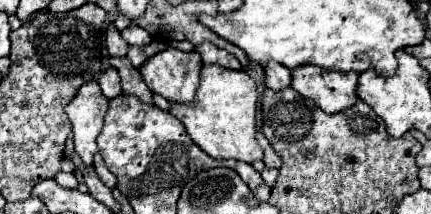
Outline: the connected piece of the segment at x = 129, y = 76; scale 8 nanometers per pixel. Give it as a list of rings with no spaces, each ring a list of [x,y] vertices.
[[[110,58],[110,64],[120,72],[124,94],[136,96],[138,100],[144,100],[144,104],[154,104],[150,88],[146,86],[140,72],[130,64],[128,58]]]

